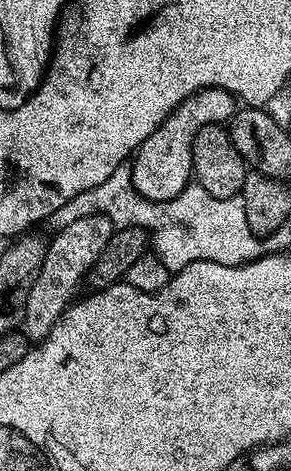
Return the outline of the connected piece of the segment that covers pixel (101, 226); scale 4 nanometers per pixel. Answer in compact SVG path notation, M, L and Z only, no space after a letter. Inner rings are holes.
M95 213L57 230L56 238L48 241L46 259L42 259L42 271L38 271L38 279L34 279L34 287L30 287L30 299L26 299L22 332L32 343L43 341L56 320L77 300L76 292L79 291L80 284L85 284L92 265L109 243L114 226L104 214Z

